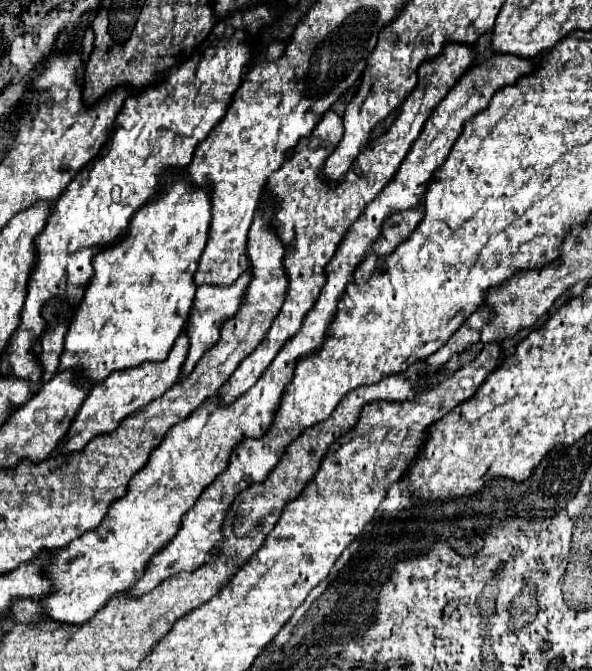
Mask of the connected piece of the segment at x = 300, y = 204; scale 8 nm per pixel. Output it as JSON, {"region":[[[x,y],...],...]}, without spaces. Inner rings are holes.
{"region":[[[448,42],[440,56],[434,56],[422,62],[422,66],[418,68],[418,84],[398,108],[398,116],[394,124],[386,134],[366,144],[366,148],[356,156],[350,170],[344,174],[344,182],[328,182],[328,178],[322,174],[326,158],[336,150],[338,142],[342,140],[342,118],[332,110],[324,114],[324,118],[312,130],[310,136],[298,140],[298,144],[294,146],[286,162],[274,174],[270,174],[268,188],[272,196],[278,200],[274,228],[282,238],[284,246],[288,248],[284,256],[284,268],[286,268],[290,286],[286,292],[284,306],[274,318],[266,338],[256,346],[256,350],[248,358],[240,362],[236,372],[230,376],[228,384],[222,386],[220,390],[222,402],[232,402],[234,398],[250,390],[260,378],[260,374],[270,366],[278,350],[284,346],[284,342],[300,330],[306,312],[314,306],[326,282],[324,266],[334,256],[344,232],[362,214],[364,206],[372,202],[382,192],[382,188],[392,180],[404,156],[408,154],[412,142],[420,136],[420,130],[428,120],[428,116],[432,114],[432,110],[448,94],[448,90],[460,80],[466,68],[472,66],[474,62],[476,62],[474,46],[460,44],[460,42]]]}

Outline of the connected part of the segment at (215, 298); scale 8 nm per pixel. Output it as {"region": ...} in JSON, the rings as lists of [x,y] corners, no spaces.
{"region":[[[246,270],[234,284],[230,286],[198,286],[196,290],[196,296],[194,296],[194,304],[192,304],[192,310],[190,310],[190,318],[188,318],[188,336],[190,336],[190,352],[188,352],[188,358],[182,366],[182,374],[180,378],[184,378],[186,374],[190,374],[190,370],[194,368],[194,364],[200,360],[200,356],[218,340],[218,328],[220,328],[220,322],[224,318],[230,318],[236,314],[238,306],[240,306],[240,300],[244,298],[244,290],[250,282],[250,270]]]}

